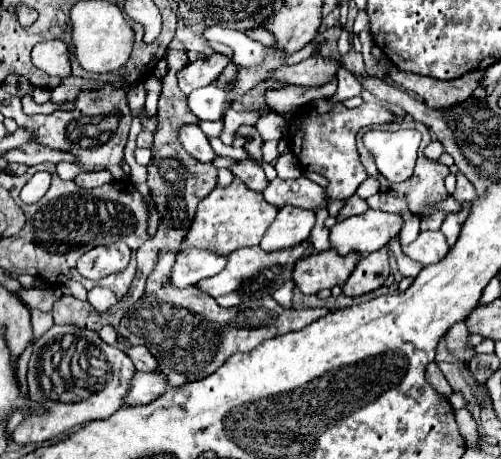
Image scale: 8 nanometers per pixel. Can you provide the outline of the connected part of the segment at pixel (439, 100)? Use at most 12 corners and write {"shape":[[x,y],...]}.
{"shape":[[386,71],[396,85],[434,109],[466,101],[484,71],[440,79]]}

